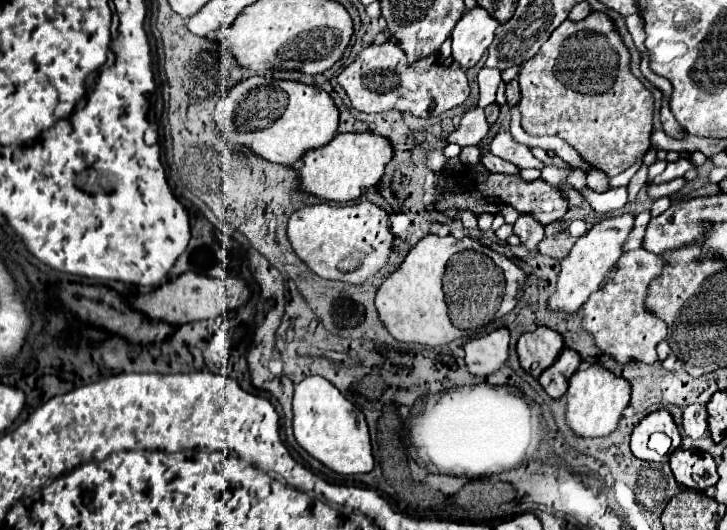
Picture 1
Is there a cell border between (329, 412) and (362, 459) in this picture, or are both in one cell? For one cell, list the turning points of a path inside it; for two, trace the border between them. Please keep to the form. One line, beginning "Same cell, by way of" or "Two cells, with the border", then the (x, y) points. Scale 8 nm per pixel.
Same cell, by way of (345, 435)

